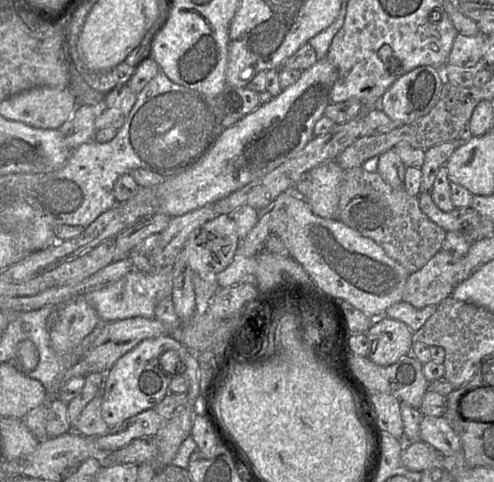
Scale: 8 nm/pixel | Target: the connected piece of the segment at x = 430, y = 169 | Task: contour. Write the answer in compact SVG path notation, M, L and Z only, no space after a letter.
M455 139L442 142L425 150L424 163L420 167L422 181L420 192L430 191L439 168L444 165L452 153L466 141Z

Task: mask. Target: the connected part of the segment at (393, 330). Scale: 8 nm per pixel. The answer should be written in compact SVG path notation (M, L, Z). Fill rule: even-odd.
M385 316L373 323L366 336L368 358L379 366L389 366L411 352L413 331L403 322Z

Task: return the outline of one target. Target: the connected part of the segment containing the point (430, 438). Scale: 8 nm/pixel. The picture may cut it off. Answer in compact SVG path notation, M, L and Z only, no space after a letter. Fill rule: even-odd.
M422 416L419 440L432 446L439 456L450 456L461 450L459 437L444 417Z

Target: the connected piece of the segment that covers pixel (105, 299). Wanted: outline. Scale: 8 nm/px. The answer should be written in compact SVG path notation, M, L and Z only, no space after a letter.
M163 268L148 274L131 271L114 283L85 294L87 302L96 310L100 321L110 322L133 317L155 317L156 305L172 296L173 268Z

